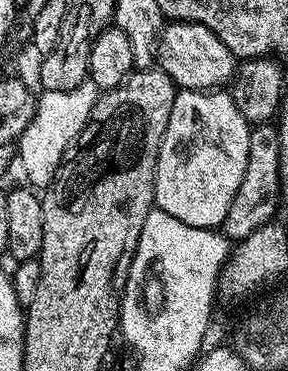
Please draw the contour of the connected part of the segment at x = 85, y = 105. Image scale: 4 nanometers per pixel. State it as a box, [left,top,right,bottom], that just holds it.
[16,77,100,189]

